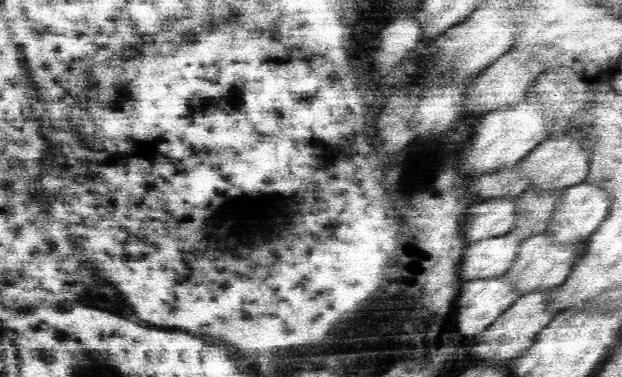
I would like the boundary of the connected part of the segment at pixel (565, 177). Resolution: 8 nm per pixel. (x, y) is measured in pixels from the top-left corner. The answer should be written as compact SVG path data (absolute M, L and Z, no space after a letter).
M566 134L557 135L555 138L548 138L546 142L538 144L530 154L518 162L518 168L532 180L536 180L542 188L546 190L560 190L578 182L584 182L588 176L588 152L580 145L580 142L574 140L572 136Z

